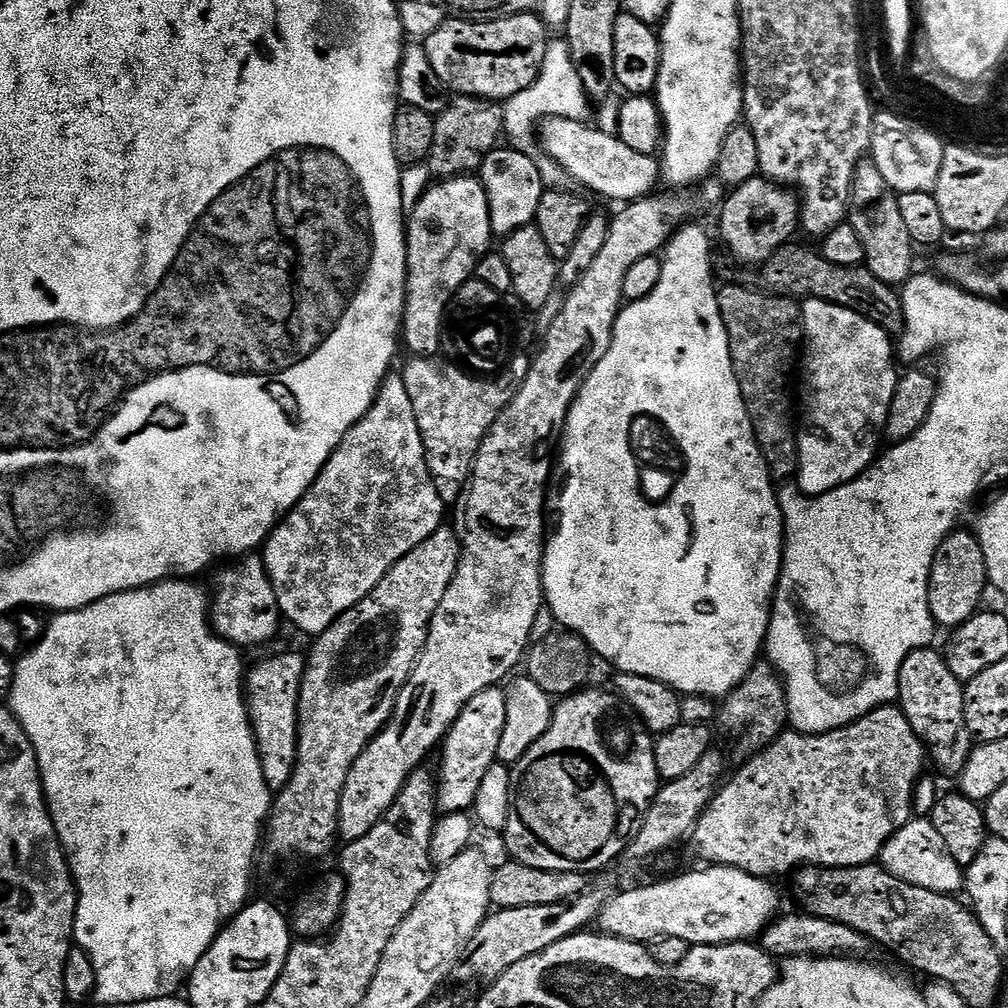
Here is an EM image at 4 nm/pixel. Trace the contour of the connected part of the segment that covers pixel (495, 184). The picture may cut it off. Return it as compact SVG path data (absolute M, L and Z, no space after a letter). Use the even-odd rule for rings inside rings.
M497 146L490 154L486 154L478 173L480 185L486 190L490 226L492 235L496 238L514 234L514 230L533 223L538 214L538 202L542 202L546 191L539 163L535 159L532 161L527 151L515 146L504 147Z

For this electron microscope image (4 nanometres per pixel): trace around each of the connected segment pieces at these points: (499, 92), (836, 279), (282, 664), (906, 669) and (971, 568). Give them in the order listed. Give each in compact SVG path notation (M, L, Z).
M531 12L479 22L448 18L422 43L426 54L430 54L430 66L434 66L438 78L442 78L453 93L506 102L514 94L529 88L538 78L550 43L550 29L539 15Z
M785 246L776 251L769 260L759 265L759 287L769 296L786 296L790 300L803 302L806 300L821 300L842 306L846 310L854 310L862 314L867 320L880 324L890 334L899 334L904 331L904 307L900 301L900 292L893 285L884 284L866 266L855 268L854 266L838 266L830 262L819 251L811 252L808 248L792 248Z
M303 651L284 652L281 656L272 656L269 660L254 665L253 668L251 665L246 676L248 719L252 722L252 732L256 736L256 748L260 751L266 786L273 793L282 791L288 785L296 769L296 751L300 737L298 702L305 663Z
M929 646L914 650L902 662L898 678L898 707L910 722L914 734L923 742L927 755L952 778L959 777L972 753L974 741L966 726L964 713L964 684L946 666L943 651Z
M971 531L950 533L938 546L930 566L928 605L933 620L941 629L951 630L964 624L981 611L984 591L989 591L988 567L979 540Z

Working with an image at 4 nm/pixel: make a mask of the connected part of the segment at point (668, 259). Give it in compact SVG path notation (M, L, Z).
M688 222L679 229L680 248L669 247L663 253L662 278L658 278L658 286L646 298L625 303L620 310L620 316L614 326L612 345L606 350L606 358L594 366L594 370L586 378L586 382L580 387L576 401L570 406L568 417L564 423L562 439L558 444L558 459L554 464L554 479L550 484L550 531L547 533L544 542L544 599L553 612L555 623L561 629L569 633L576 633L589 649L598 657L609 660L616 667L617 673L629 672L642 678L654 678L666 686L670 686L675 692L684 696L707 696L709 698L726 698L740 683L748 677L748 673L756 667L758 657L765 647L768 639L768 623L772 617L772 600L776 596L776 583L780 577L780 563L784 560L784 515L780 509L780 497L777 489L772 489L774 477L768 471L766 462L760 453L760 447L756 441L756 433L752 431L750 414L746 410L746 402L742 398L742 390L738 386L736 372L732 369L732 351L726 334L726 326L722 322L720 313L720 297L717 285L712 285L712 244L708 241L708 232L698 225Z

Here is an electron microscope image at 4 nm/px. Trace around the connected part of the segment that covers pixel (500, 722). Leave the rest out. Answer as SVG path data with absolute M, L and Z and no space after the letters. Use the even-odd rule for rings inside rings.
M503 687L482 690L482 694L474 694L474 698L466 702L462 714L458 714L452 723L452 729L444 737L439 749L440 772L438 771L436 803L441 813L468 812L475 805L482 777L492 764L497 763L498 741L502 739L505 726L506 698Z

